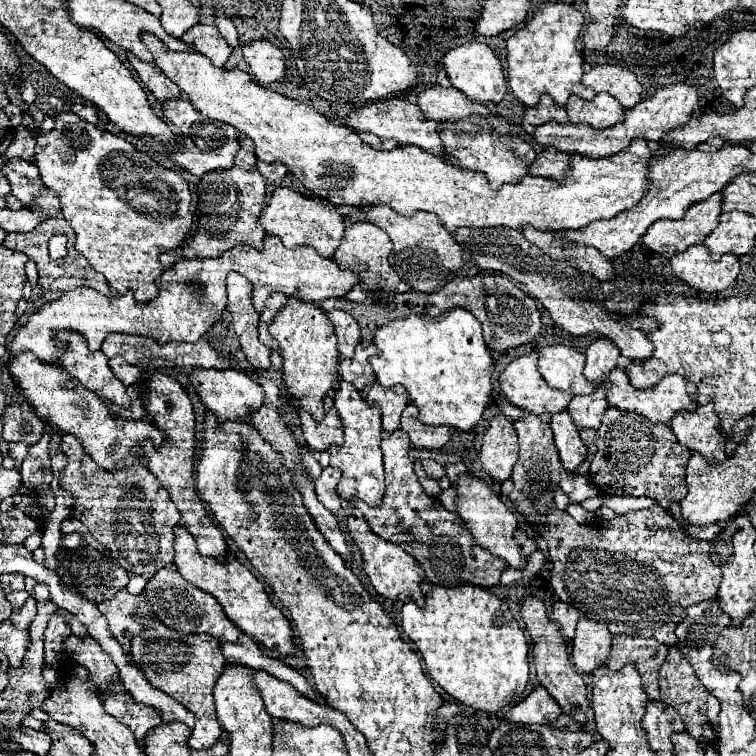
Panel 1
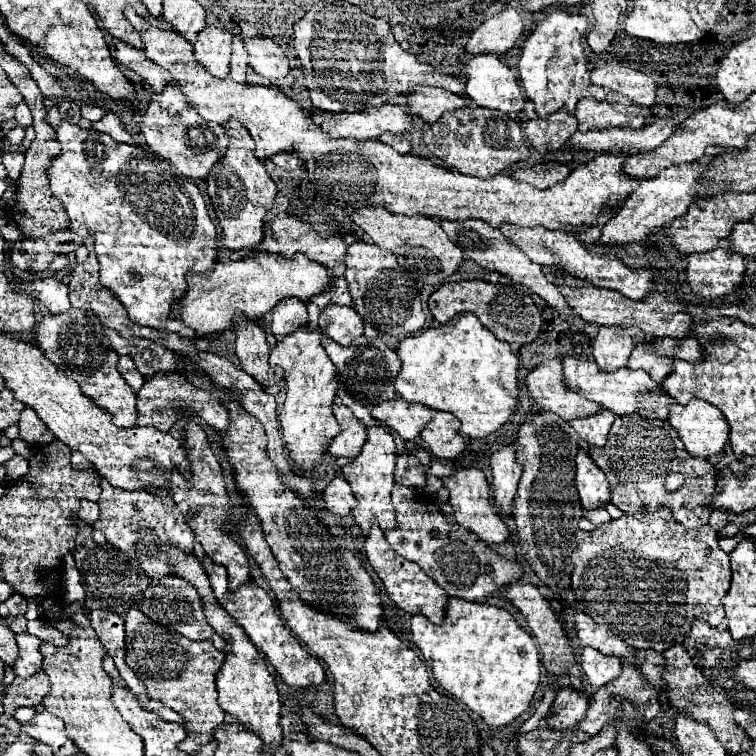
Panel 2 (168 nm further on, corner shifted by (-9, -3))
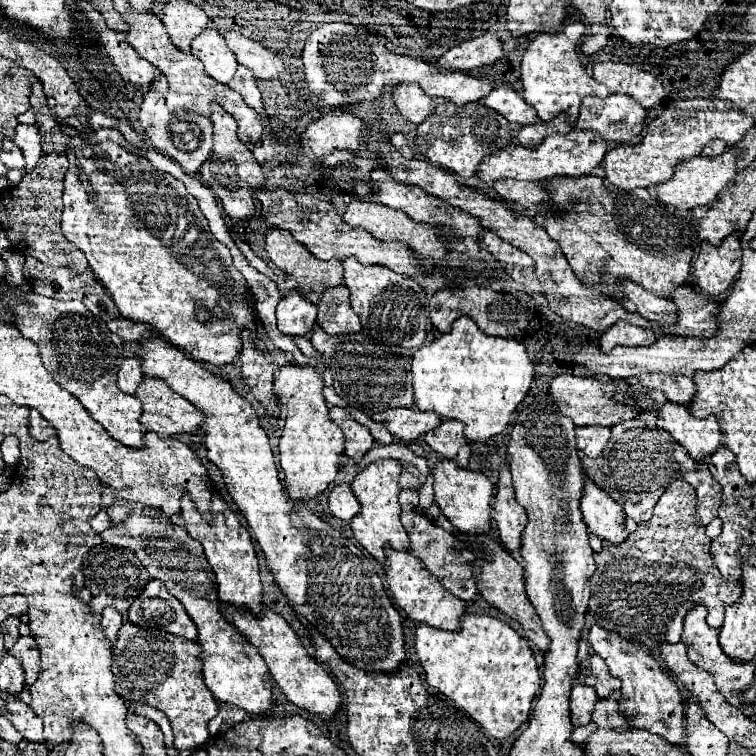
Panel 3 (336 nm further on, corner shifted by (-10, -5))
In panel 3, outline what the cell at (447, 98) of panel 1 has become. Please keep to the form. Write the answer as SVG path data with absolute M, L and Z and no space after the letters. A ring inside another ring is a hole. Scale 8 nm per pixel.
M401 83L393 87L392 96L403 118L411 120L413 124L421 124L439 104L443 104L443 98L427 96L415 83Z

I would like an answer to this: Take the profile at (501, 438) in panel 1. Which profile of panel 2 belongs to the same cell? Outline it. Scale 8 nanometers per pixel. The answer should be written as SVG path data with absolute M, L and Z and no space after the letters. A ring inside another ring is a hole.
M506 444L498 452L494 452L490 458L490 468L492 468L494 502L502 508L504 514L512 514L512 500L522 474L522 466L516 460L514 444Z

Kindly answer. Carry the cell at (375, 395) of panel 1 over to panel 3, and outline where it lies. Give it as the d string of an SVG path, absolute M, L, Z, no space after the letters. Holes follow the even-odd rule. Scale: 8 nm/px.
M393 408L375 414L373 420L385 424L385 428L403 442L413 442L419 436L435 430L443 418L435 412L421 412L415 408Z

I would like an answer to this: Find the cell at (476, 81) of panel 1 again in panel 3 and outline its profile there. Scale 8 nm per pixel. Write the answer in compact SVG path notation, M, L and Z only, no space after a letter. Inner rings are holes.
M511 84L497 86L489 96L485 96L481 100L481 104L499 112L509 122L519 124L519 126L527 126L527 124L533 124L537 120L535 108L529 106L523 100L523 96L519 92L515 92L515 88Z

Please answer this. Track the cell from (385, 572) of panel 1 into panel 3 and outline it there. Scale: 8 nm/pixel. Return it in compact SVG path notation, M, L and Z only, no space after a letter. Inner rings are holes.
M387 546L385 552L387 552L385 572L387 572L387 582L389 582L391 594L395 598L395 604L401 610L405 610L409 618L413 618L417 622L425 622L425 624L429 624L433 628L457 632L461 628L459 620L465 614L465 602L459 600L459 598L455 598L451 592L447 592L443 588L443 584L429 570L425 570L419 560L411 553L395 552L389 546Z

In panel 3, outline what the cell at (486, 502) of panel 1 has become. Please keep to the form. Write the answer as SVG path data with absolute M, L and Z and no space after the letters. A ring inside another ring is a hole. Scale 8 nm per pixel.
M441 460L431 470L435 482L435 502L441 508L441 514L459 530L465 534L473 532L487 532L491 528L491 496L493 486L487 476L481 472L471 472L465 468L459 468L453 460Z

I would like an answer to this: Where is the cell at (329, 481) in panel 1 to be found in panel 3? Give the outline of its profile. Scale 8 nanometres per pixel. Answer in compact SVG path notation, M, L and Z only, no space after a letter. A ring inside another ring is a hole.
M339 484L331 490L329 494L329 510L335 518L341 520L351 520L357 512L359 512L359 502L355 498L355 494L351 492L349 484Z

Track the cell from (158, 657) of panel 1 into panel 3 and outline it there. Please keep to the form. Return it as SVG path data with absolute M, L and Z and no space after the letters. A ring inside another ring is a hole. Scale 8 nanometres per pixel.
M125 622L121 626L121 630L117 634L117 644L113 648L115 694L119 694L125 702L141 702L141 704L161 710L173 728L175 750L195 750L197 746L205 744L209 740L207 722L217 714L217 700L203 682L199 652L201 652L201 646L197 642L185 640L181 636L173 636L163 630L133 626L131 622Z

